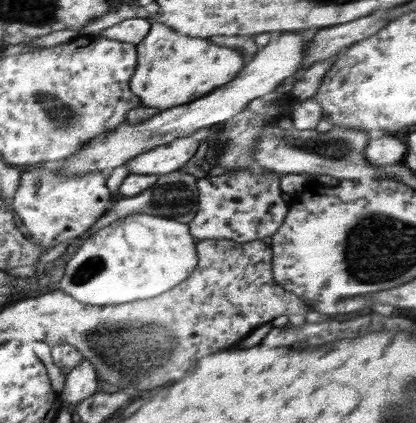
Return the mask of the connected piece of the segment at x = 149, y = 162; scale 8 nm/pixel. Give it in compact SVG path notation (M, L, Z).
M197 136L182 137L135 156L126 163L129 174L165 175L184 167L198 150Z

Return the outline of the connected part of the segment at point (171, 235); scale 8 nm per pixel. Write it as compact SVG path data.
M131 214L112 222L110 226L101 228L91 234L74 254L74 257L65 264L63 277L58 281L61 291L70 293L75 299L84 304L96 306L132 303L142 298L158 296L176 284L180 284L184 278L188 278L192 270L196 268L198 256L194 243L194 237L190 234L189 224L180 224L176 220L154 216L150 214Z

